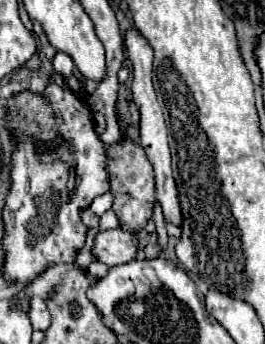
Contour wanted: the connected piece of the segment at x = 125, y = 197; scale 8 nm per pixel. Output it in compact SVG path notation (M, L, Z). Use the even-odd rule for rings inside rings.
M125 139L119 145L111 145L107 147L107 153L111 157L109 161L109 175L111 175L111 191L115 195L115 203L113 203L113 211L117 213L117 219L121 223L121 227L125 231L137 233L141 231L147 221L151 219L153 213L153 205L155 205L155 179L153 179L153 167L143 151L141 145L131 143L129 139Z

